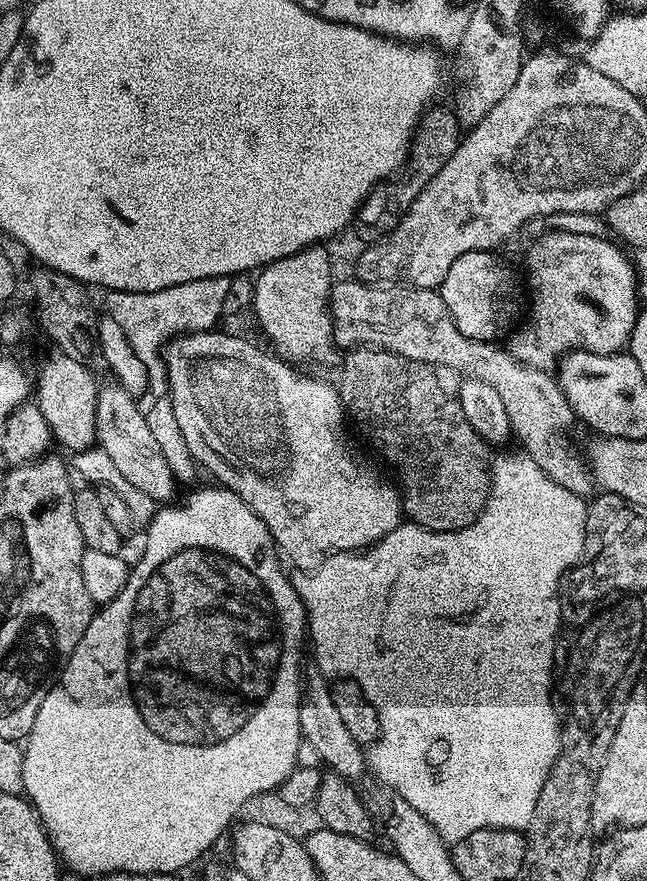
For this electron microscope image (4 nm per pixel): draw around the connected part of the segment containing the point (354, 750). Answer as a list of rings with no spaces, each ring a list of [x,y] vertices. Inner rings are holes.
[[[312,670],[309,676],[307,673],[306,679],[303,681],[300,689],[298,722],[302,740],[314,746],[320,760],[319,763],[325,769],[336,772],[349,782],[356,782],[360,775],[365,775],[365,749],[358,742],[354,742],[353,736],[347,732],[342,717],[338,715],[338,709],[334,707],[329,677],[319,671]]]

